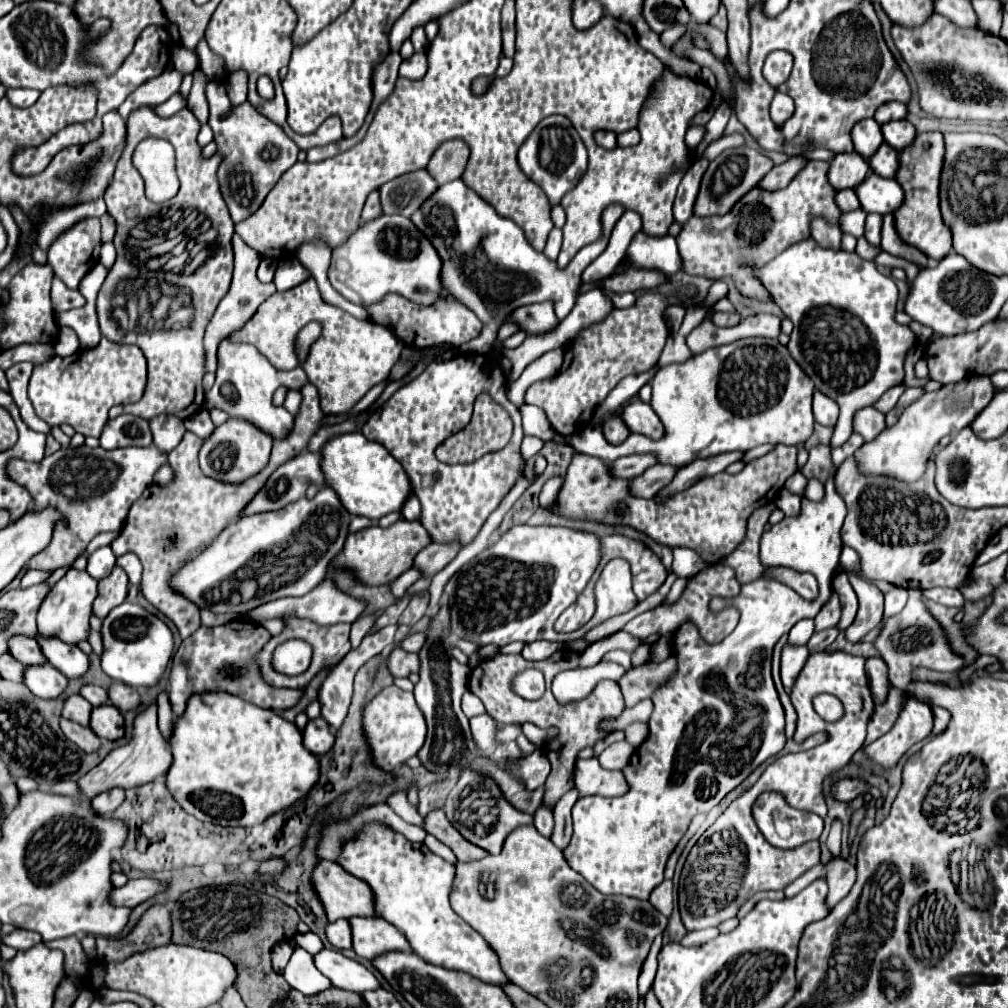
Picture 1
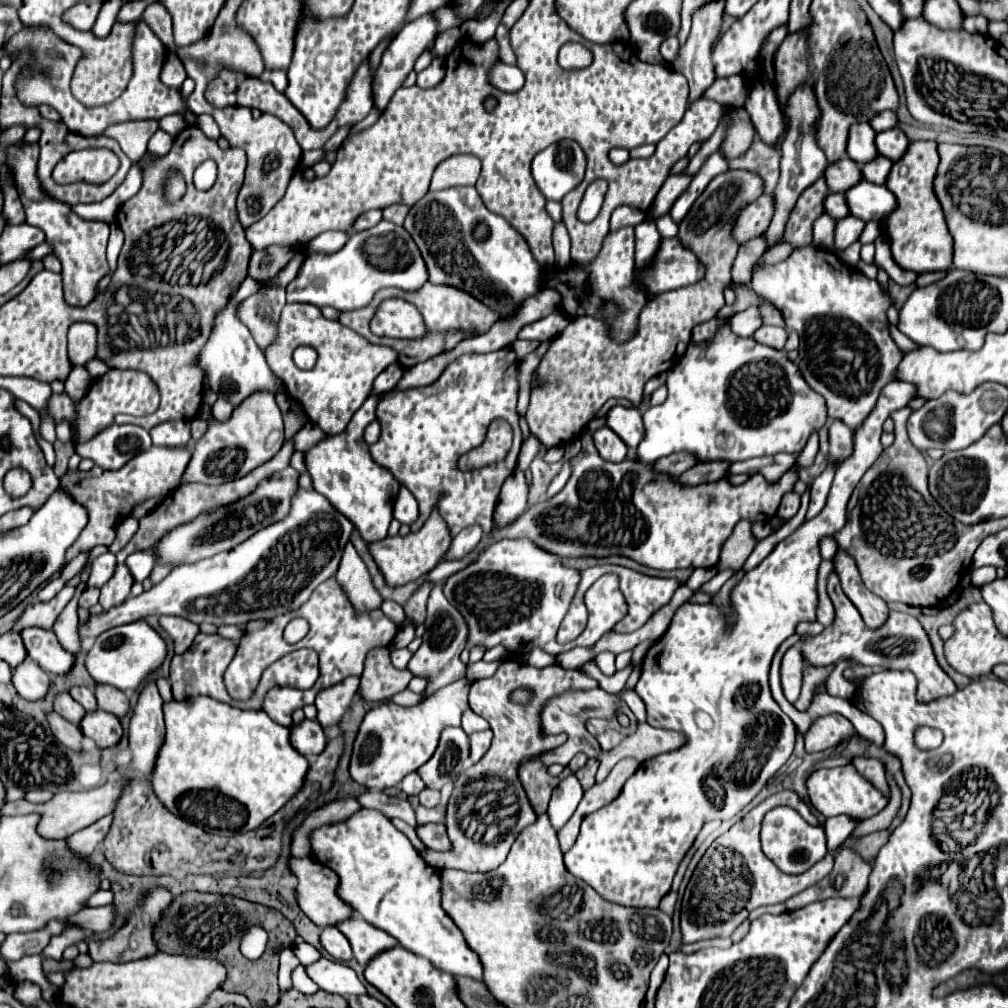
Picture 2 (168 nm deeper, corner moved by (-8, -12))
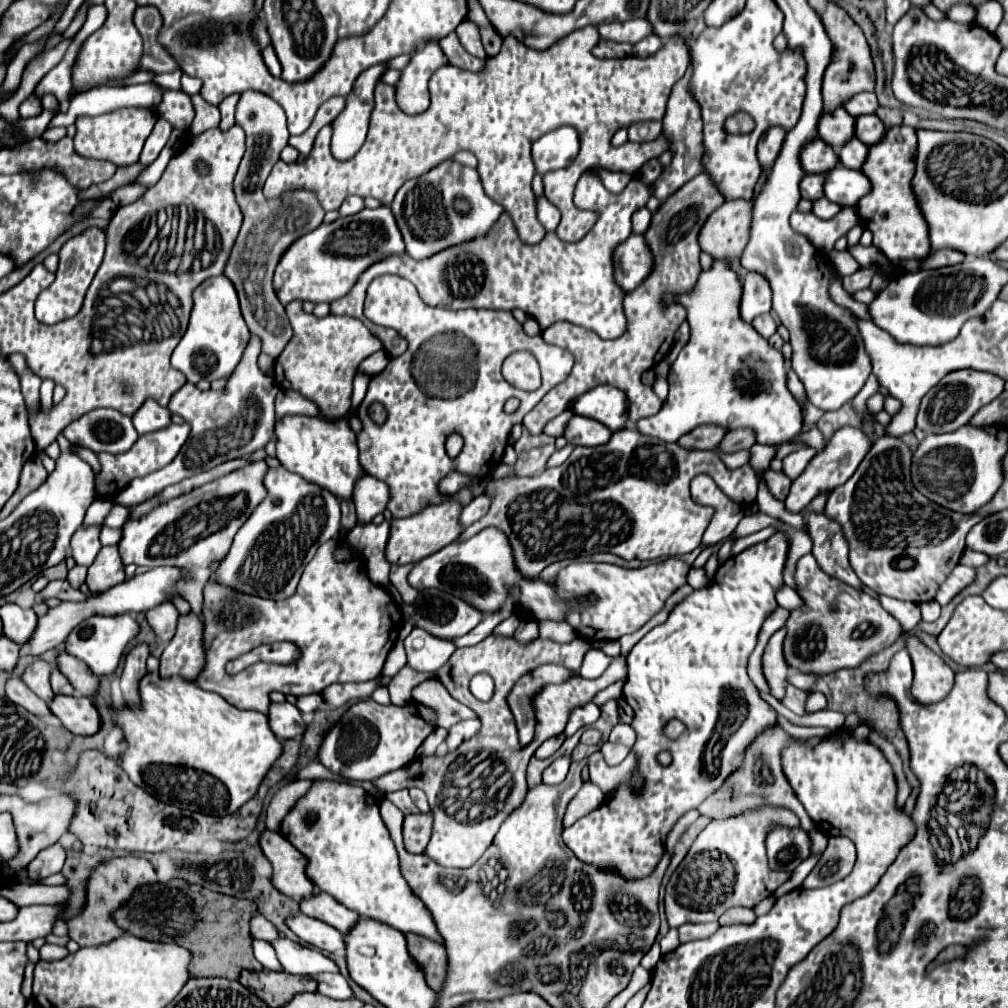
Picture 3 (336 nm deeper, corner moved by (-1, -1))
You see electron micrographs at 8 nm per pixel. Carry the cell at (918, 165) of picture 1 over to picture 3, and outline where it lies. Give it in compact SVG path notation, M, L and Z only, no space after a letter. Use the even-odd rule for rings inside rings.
M895 126L889 128L885 138L869 148L869 156L863 164L863 174L871 180L871 192L859 200L857 212L865 228L873 232L873 246L877 246L891 262L905 262L909 258L921 258L925 260L931 254L931 242L929 242L929 224L925 224L925 218L921 214L921 208L917 206L917 196L913 196L913 170L915 170L915 154L917 154L917 130L911 126Z

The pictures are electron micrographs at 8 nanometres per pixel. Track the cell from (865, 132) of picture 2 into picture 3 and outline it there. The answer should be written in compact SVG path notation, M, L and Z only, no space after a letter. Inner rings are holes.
M837 108L833 114L823 114L819 120L819 138L837 152L841 142L853 138L853 116L849 116L845 108Z

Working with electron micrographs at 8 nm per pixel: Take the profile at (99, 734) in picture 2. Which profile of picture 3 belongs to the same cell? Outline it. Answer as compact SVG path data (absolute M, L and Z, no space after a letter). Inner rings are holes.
M55 696L51 712L65 724L67 730L79 736L93 736L101 728L101 716L97 706L89 698Z

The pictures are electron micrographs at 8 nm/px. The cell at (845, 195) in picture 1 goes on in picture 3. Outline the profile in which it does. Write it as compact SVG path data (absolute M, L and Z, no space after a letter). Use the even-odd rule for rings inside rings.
M807 174L807 176L801 180L801 198L817 200L817 198L825 196L825 192L823 192L823 182L825 182L825 176L823 176L823 174Z

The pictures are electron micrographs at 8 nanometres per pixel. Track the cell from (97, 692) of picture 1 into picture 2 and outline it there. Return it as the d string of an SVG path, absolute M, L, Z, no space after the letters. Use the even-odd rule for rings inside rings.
M72 687L70 695L74 701L78 701L86 711L94 711L96 709L96 697L92 697L92 689L88 687Z

